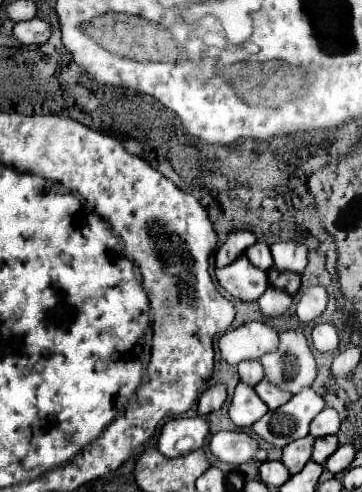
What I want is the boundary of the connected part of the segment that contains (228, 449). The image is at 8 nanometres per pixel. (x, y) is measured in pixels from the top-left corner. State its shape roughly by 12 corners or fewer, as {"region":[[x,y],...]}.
{"region":[[216,432],[210,452],[228,464],[266,460],[244,432]]}

